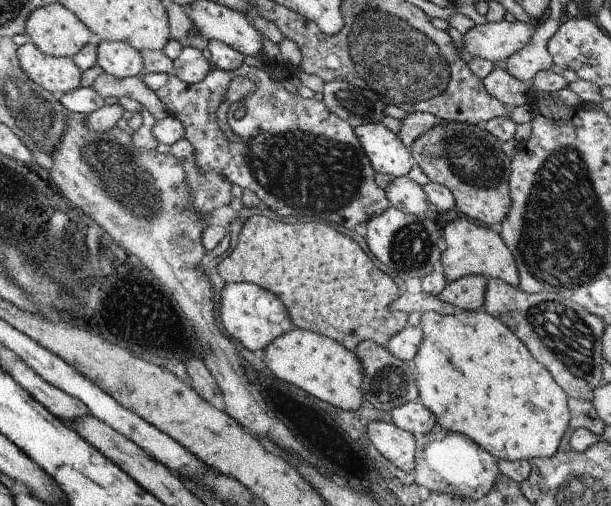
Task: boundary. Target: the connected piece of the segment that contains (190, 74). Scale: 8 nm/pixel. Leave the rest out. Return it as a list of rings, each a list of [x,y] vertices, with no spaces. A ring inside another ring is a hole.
[[[187,46],[175,59],[173,73],[184,82],[194,84],[202,82],[212,70],[209,61],[198,48]]]

